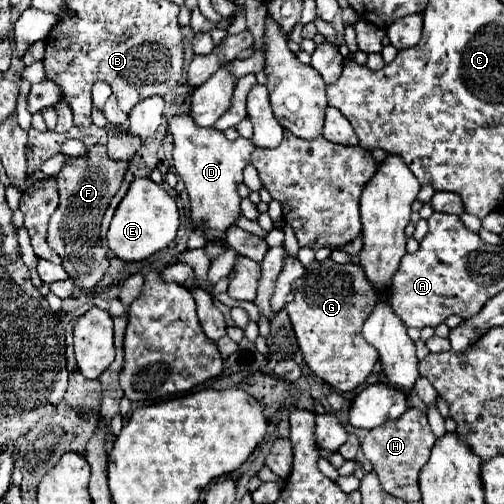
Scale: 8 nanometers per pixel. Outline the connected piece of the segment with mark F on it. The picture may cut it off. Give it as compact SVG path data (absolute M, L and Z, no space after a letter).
M91 144L87 146L87 154L71 156L55 176L59 184L59 206L49 220L47 244L61 256L63 268L79 288L93 288L109 268L107 252L99 240L99 226L127 168L129 162L113 162L109 158L105 144Z

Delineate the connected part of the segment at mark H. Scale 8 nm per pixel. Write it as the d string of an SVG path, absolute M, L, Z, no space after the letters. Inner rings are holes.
M407 408L405 414L397 420L389 420L383 426L369 430L363 438L361 450L365 458L371 462L373 472L379 476L379 482L385 492L397 496L405 502L419 500L419 472L427 464L431 448L435 444L435 436L427 424L427 416L417 408Z

